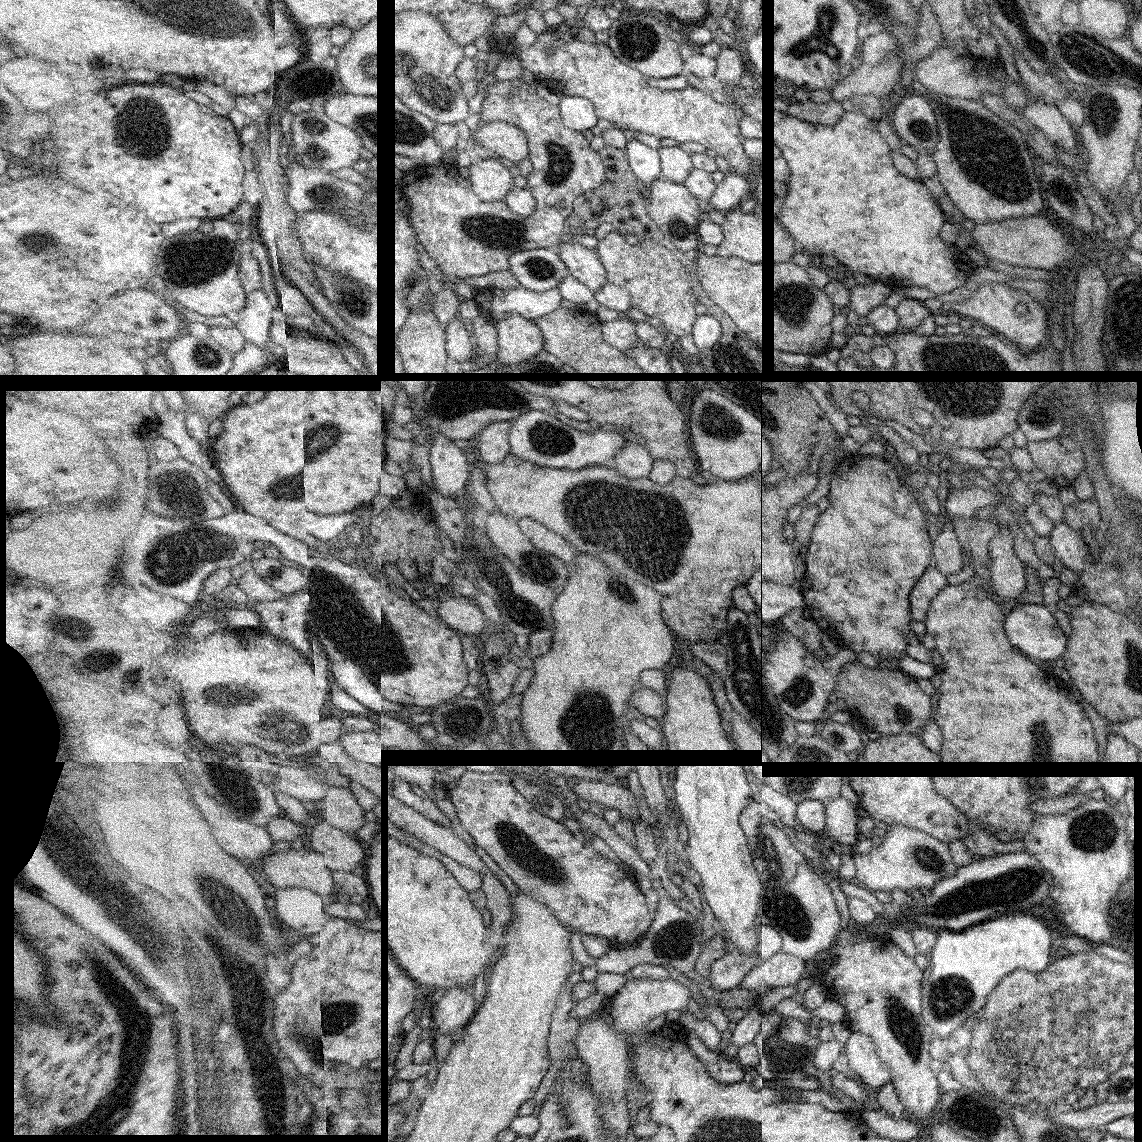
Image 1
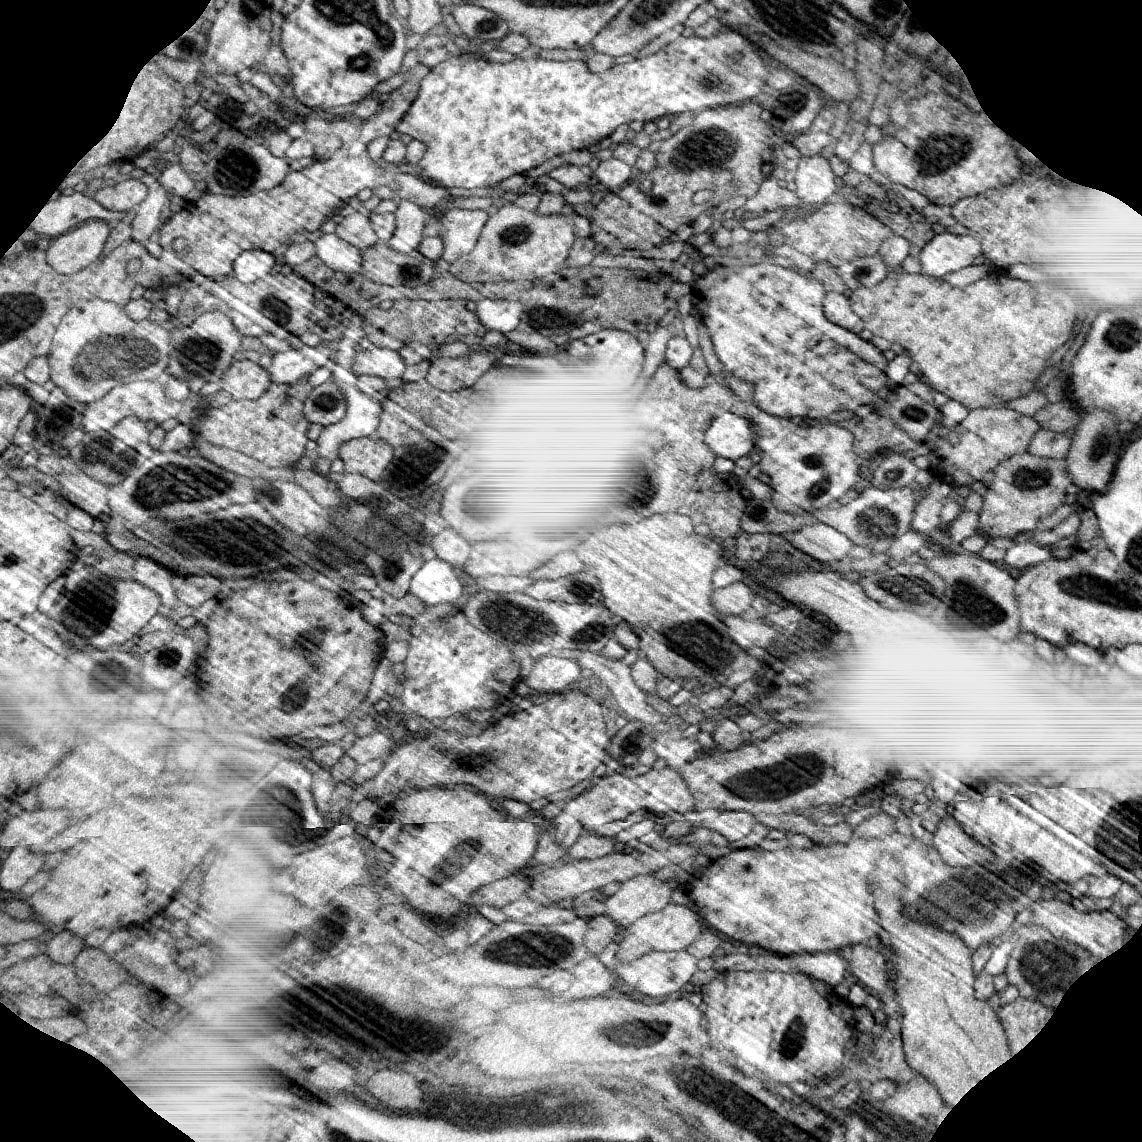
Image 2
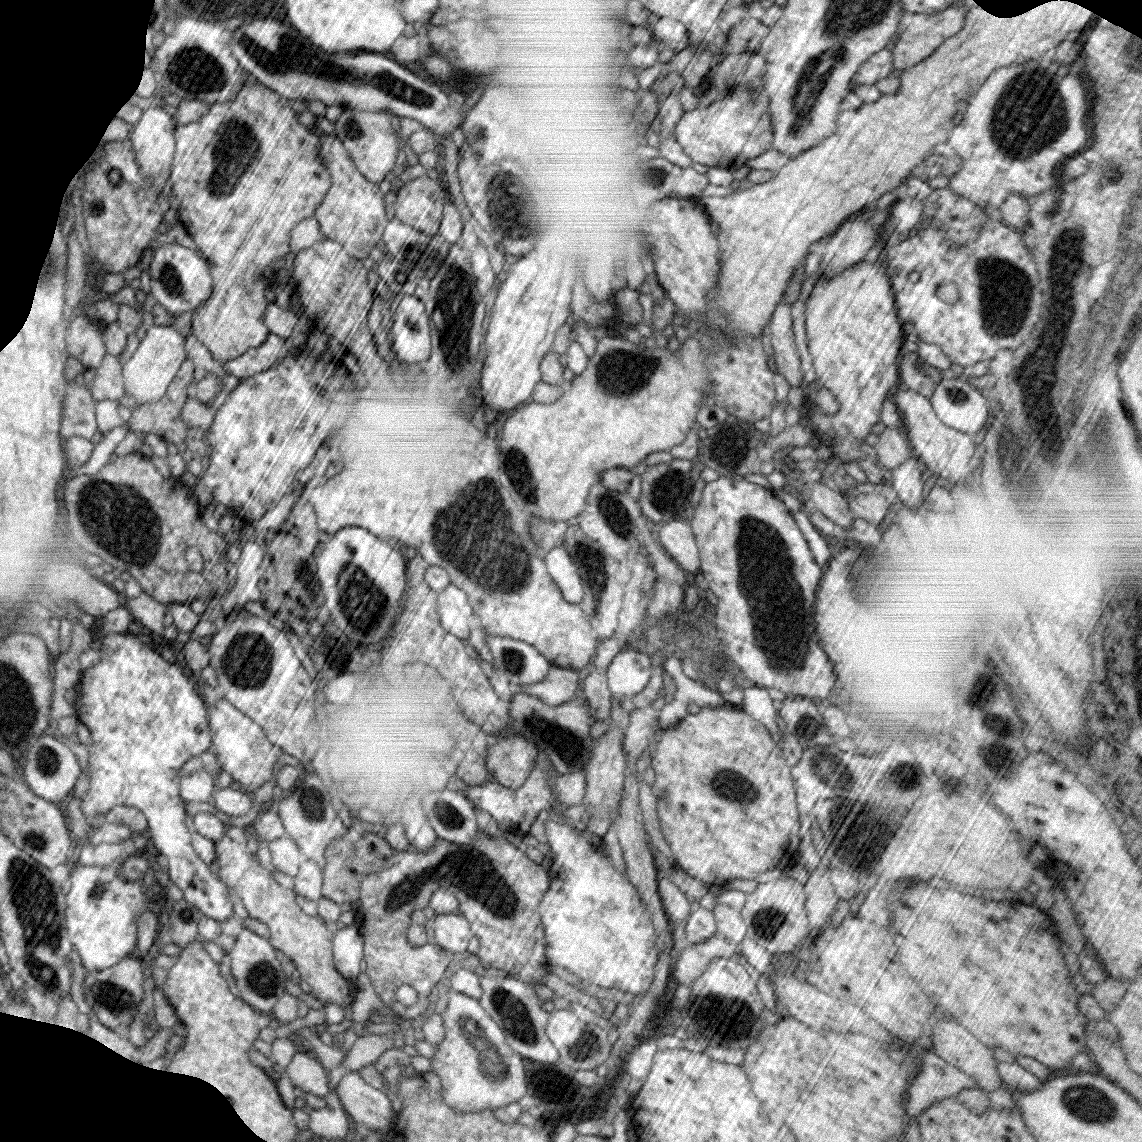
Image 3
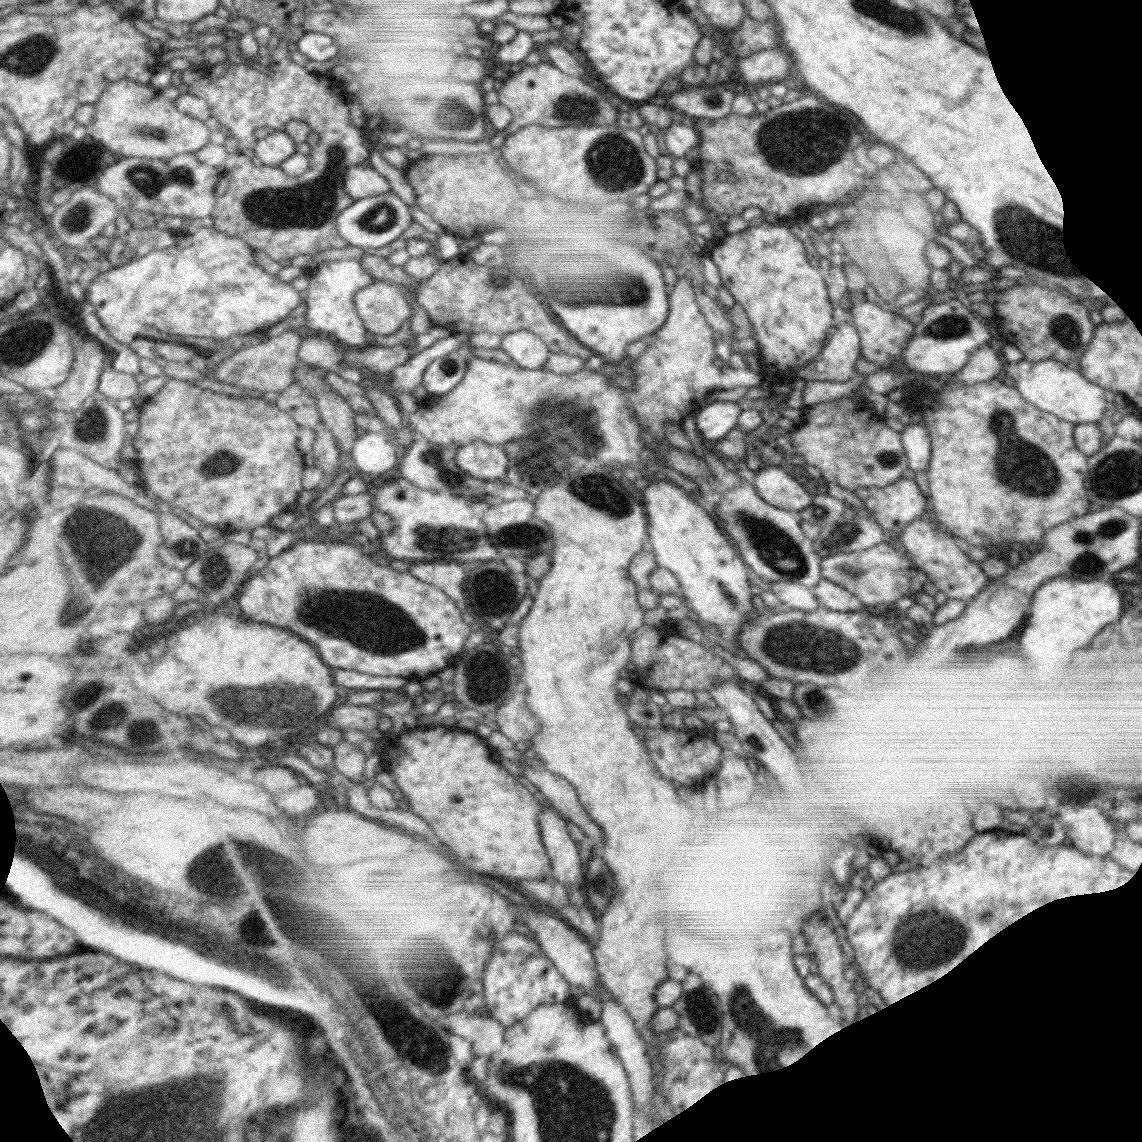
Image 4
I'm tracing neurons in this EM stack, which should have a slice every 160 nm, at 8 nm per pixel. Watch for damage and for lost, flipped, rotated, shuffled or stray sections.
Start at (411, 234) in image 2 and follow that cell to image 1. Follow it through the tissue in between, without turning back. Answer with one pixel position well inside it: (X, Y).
(733, 190)

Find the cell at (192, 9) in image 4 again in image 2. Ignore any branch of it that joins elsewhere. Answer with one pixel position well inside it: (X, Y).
(79, 247)

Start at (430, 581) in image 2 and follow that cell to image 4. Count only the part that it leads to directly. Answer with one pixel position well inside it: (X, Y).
(375, 454)

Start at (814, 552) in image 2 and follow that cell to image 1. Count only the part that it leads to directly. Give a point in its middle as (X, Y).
(749, 742)

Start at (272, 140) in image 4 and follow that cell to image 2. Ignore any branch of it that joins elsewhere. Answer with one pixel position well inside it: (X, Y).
(247, 378)

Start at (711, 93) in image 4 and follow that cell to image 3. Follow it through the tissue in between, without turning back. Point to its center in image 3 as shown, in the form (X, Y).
(144, 607)

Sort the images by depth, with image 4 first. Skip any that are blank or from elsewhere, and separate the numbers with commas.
4, 3, 1, 2

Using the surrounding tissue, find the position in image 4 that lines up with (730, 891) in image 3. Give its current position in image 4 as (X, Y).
(136, 397)

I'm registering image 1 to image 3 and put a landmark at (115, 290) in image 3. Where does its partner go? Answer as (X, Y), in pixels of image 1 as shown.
(1077, 587)

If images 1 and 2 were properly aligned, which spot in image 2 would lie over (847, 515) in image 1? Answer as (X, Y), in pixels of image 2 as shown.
(730, 318)

